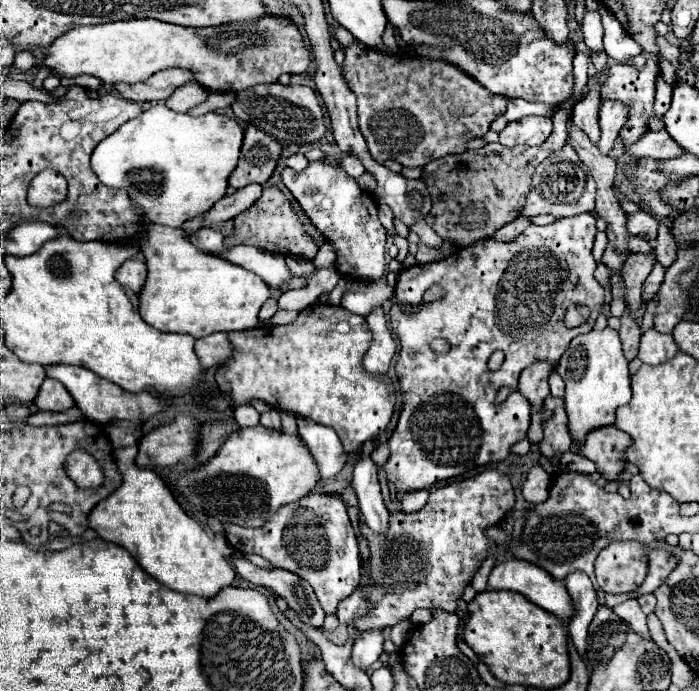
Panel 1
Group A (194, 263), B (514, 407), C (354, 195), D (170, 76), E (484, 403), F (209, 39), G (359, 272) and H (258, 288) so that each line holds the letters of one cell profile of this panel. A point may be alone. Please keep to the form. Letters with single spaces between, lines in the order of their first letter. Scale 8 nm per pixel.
A H
B E
C G
D
F

